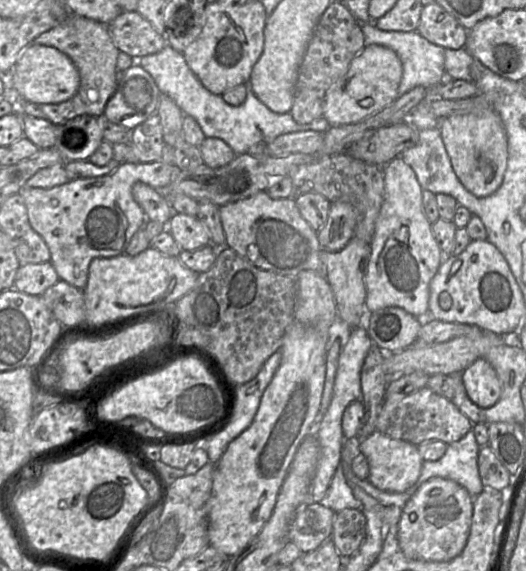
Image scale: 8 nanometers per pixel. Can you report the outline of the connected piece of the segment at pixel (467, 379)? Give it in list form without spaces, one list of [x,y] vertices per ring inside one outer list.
[[[478,358],[467,366],[461,372],[461,380],[468,397],[479,407],[489,408],[501,396],[501,380],[485,358]]]

